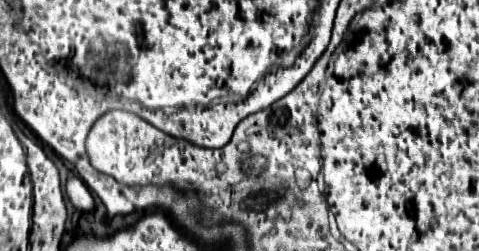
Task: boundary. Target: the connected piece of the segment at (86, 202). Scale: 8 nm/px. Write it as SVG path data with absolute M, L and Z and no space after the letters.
M70 176L70 178L66 180L66 194L68 194L70 202L72 202L78 210L92 210L92 208L94 208L92 194L90 194L88 186L86 186L78 176Z

